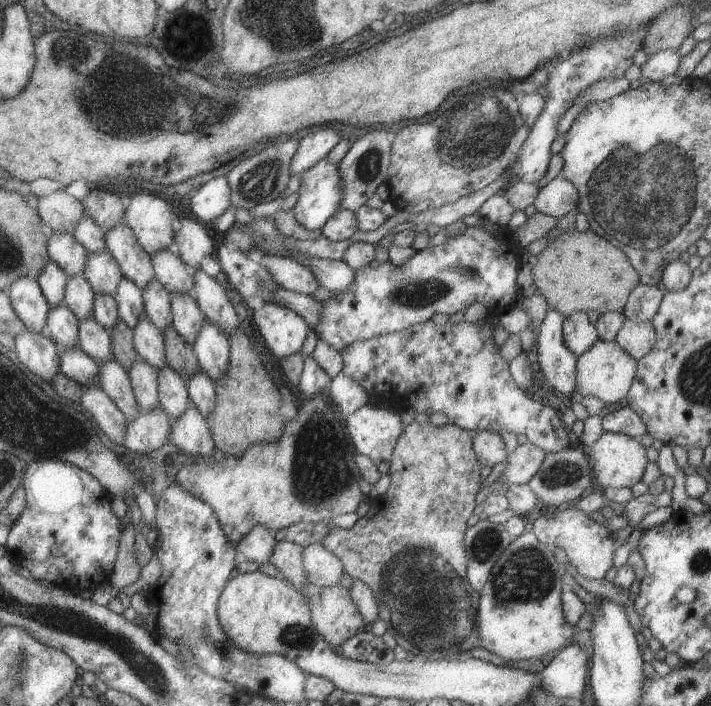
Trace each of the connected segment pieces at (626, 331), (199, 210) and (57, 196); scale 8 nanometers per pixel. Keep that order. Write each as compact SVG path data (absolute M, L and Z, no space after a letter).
M623 320L614 341L621 350L624 350L638 361L643 358L655 344L656 334L650 322L631 322Z
M215 177L201 186L191 197L191 214L201 222L211 222L229 208L231 190L225 177Z
M55 191L37 199L37 214L48 232L73 234L77 222L85 214L79 199L65 191Z

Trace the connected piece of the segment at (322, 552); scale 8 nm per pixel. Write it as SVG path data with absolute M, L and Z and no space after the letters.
M310 544L303 549L303 570L309 584L318 587L339 585L343 574L341 562L321 544Z

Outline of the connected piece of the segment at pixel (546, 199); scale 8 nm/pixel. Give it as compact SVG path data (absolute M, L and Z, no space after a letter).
M554 177L538 189L533 201L536 212L559 218L577 208L578 190L565 178Z

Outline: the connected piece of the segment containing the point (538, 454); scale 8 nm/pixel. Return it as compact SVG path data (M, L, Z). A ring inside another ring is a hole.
M529 441L517 445L509 454L507 465L500 472L504 483L507 485L526 483L539 470L545 455L541 448L533 446Z

